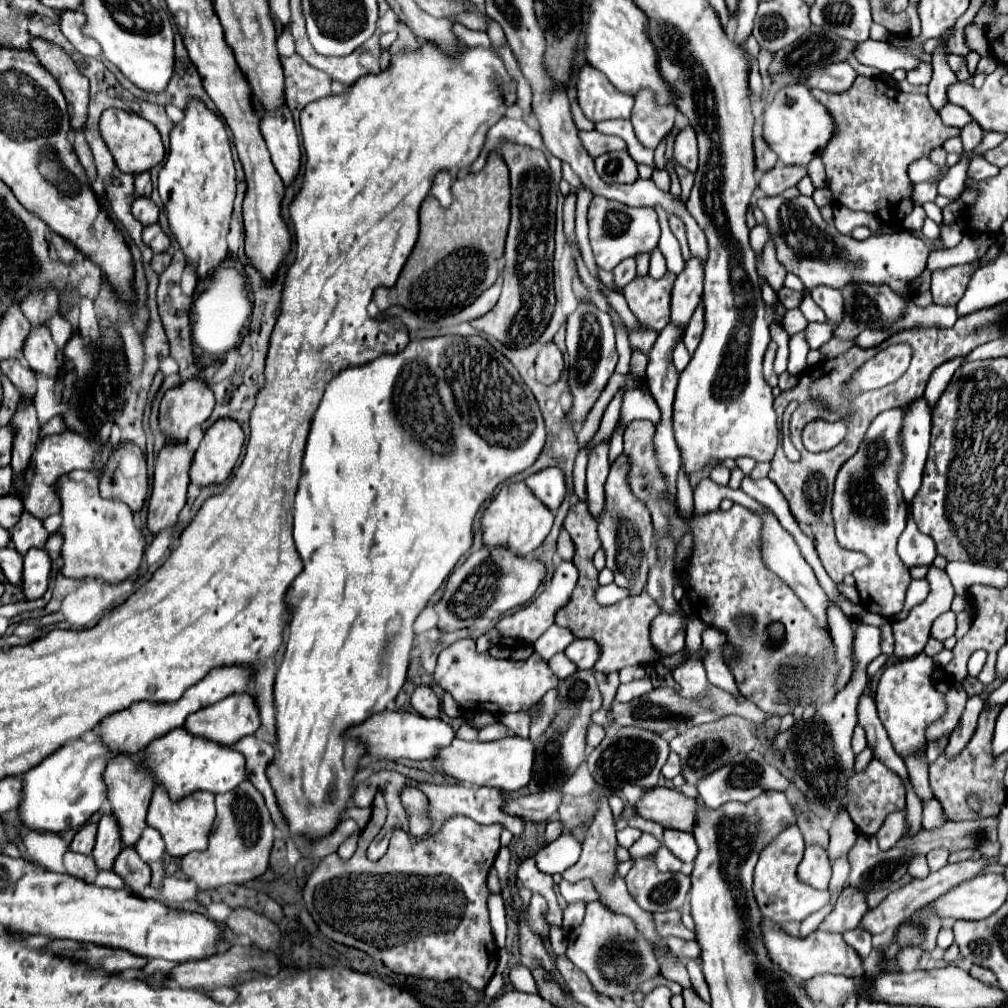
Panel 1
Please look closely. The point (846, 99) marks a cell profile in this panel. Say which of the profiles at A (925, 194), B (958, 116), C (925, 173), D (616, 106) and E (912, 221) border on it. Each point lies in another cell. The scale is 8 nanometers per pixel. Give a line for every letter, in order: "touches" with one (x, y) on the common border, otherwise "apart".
A: touches (912, 194)
B: touches (945, 123)
C: touches (909, 165)
D: apart
E: touches (907, 214)

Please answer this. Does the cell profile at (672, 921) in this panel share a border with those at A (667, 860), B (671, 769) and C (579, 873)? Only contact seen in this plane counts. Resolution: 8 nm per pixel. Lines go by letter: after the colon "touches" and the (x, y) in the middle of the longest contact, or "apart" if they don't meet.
A: apart
B: apart
C: touches (656, 928)

